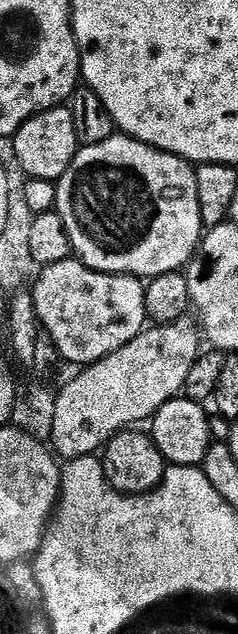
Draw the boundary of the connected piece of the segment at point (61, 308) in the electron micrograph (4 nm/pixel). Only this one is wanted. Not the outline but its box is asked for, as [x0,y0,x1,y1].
[33,260,149,368]

